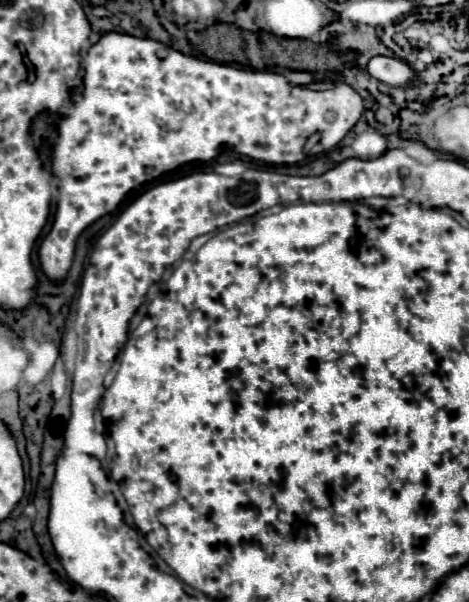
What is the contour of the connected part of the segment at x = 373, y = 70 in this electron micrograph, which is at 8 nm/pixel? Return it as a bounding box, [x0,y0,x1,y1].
[366,56,414,86]

